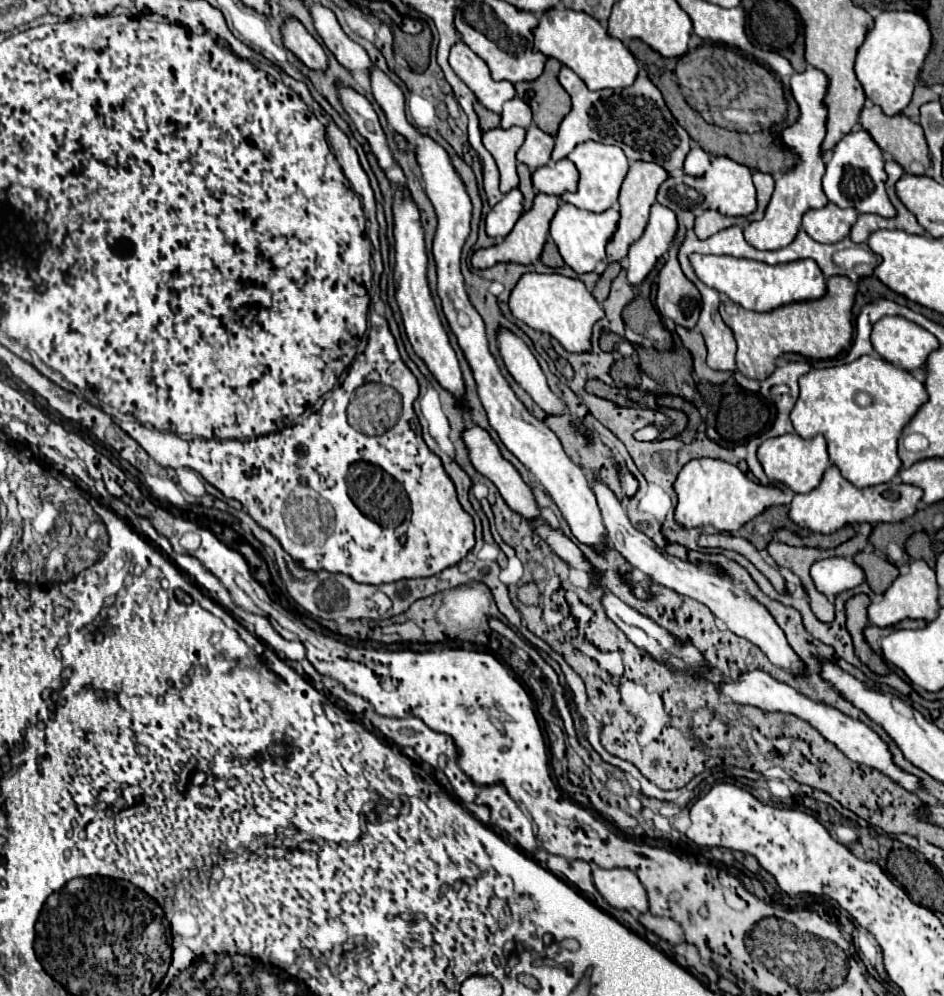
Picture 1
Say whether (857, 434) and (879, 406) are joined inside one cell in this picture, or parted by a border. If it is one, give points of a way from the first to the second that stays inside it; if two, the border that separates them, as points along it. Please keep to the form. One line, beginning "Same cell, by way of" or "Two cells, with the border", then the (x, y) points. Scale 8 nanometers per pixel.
Same cell, by way of (871, 427)

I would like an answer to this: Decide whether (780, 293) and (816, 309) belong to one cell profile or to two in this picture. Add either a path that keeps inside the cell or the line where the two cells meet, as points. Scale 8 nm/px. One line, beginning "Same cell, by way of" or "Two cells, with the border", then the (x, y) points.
Two cells, with the border (760, 312), (772, 312), (777, 308), (781, 308), (781, 306), (787, 306), (787, 304), (819, 300), (819, 298), (823, 298), (827, 294), (827, 284)

